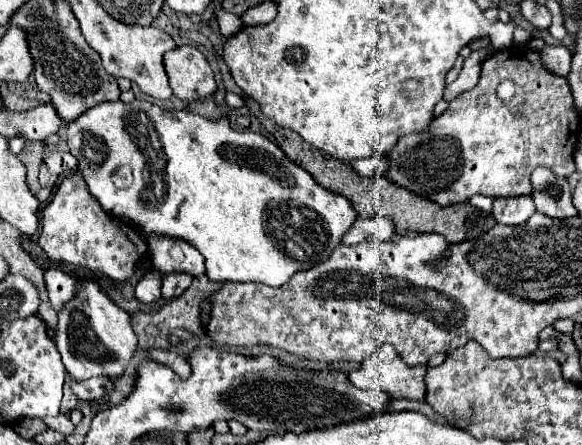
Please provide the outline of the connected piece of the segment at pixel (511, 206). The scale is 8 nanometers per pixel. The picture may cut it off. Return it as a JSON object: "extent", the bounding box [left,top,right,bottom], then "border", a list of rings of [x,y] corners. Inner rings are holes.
{"extent":[494,197,536,225],"border":[[[500,197],[494,199],[494,219],[502,225],[522,225],[536,213],[532,197]]]}

